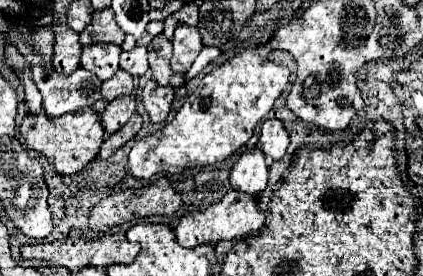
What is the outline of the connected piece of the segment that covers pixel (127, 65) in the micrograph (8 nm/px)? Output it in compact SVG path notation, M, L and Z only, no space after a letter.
M136 45L132 51L122 51L120 53L120 67L134 77L140 77L148 69L148 51L142 45Z

